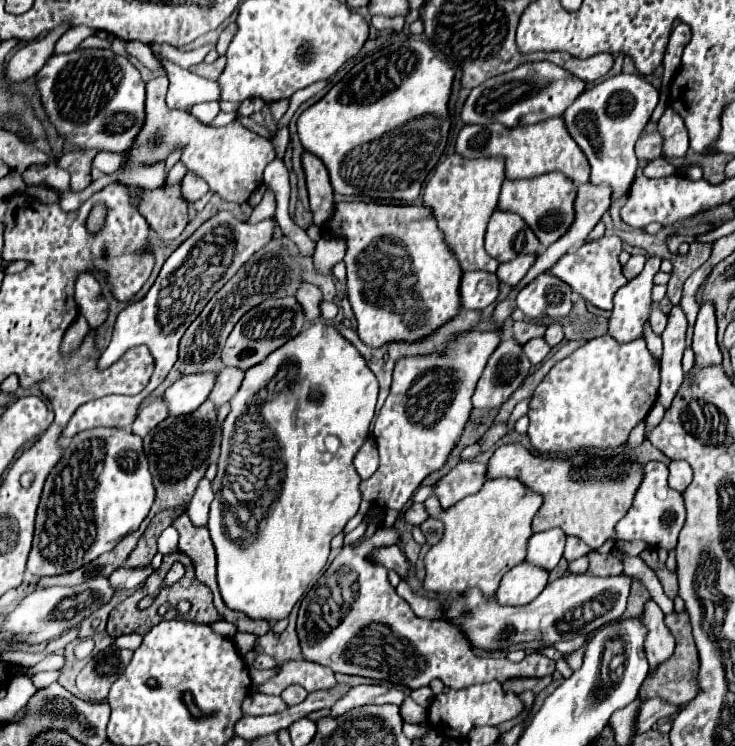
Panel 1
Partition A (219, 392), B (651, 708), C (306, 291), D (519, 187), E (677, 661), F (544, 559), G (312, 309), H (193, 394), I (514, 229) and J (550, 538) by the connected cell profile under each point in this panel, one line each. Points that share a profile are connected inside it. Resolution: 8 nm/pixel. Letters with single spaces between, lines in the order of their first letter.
A
B
C G
D
E
F J
H
I

